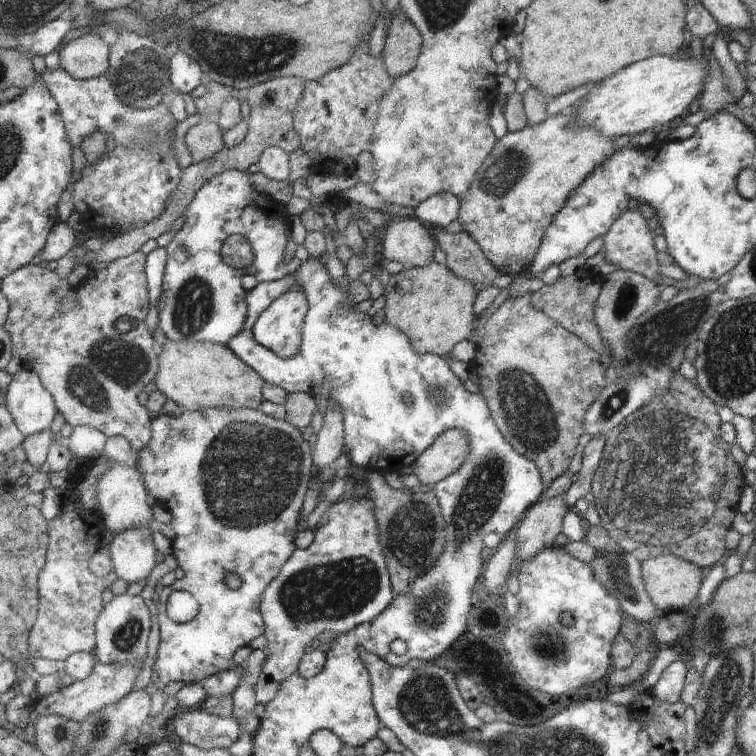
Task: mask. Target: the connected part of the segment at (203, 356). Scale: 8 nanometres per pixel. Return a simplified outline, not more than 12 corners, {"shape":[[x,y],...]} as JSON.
{"shape":[[168,341],[155,382],[181,411],[258,411],[265,377],[230,345]]}

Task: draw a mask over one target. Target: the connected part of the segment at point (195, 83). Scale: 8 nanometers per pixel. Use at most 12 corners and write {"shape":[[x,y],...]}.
{"shape":[[179,51],[170,62],[173,86],[190,95],[206,82],[200,61]]}

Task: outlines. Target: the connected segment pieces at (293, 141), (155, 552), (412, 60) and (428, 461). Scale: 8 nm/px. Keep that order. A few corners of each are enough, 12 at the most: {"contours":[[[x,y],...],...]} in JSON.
{"contours":[[[304,77],[252,87],[246,140],[185,170],[166,212],[104,242],[110,265],[170,232],[210,180],[248,172],[267,148],[301,150]],[[150,529],[115,536],[115,572],[129,584],[148,580],[162,559]],[[400,4],[382,52],[397,79],[418,66],[422,31]],[[446,431],[413,461],[424,489],[435,488],[469,458],[469,436]]]}

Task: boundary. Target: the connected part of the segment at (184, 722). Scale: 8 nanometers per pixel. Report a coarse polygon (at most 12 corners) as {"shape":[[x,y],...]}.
{"shape":[[186,709],[172,719],[184,742],[205,751],[241,739],[235,716]]}

